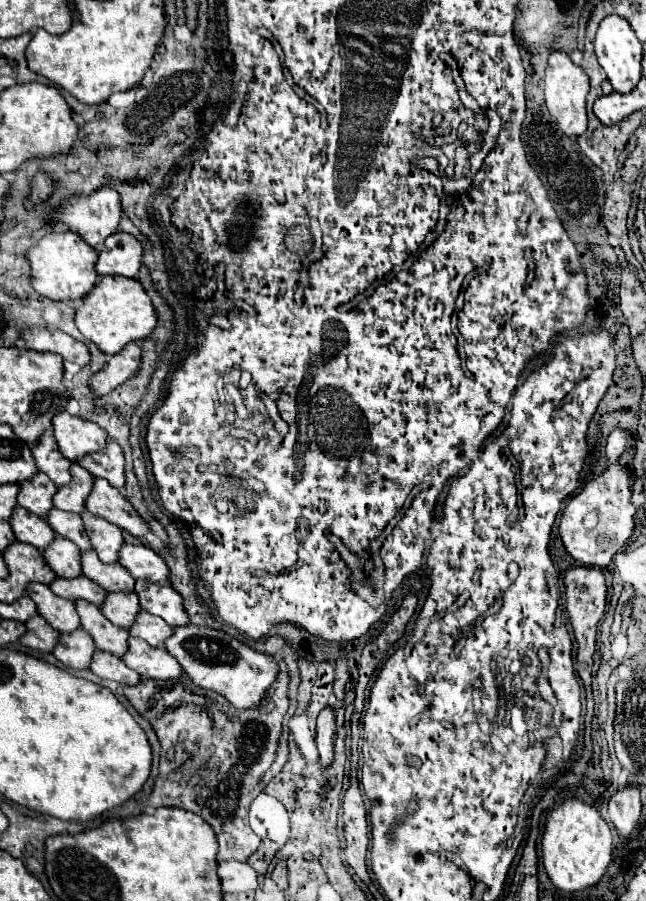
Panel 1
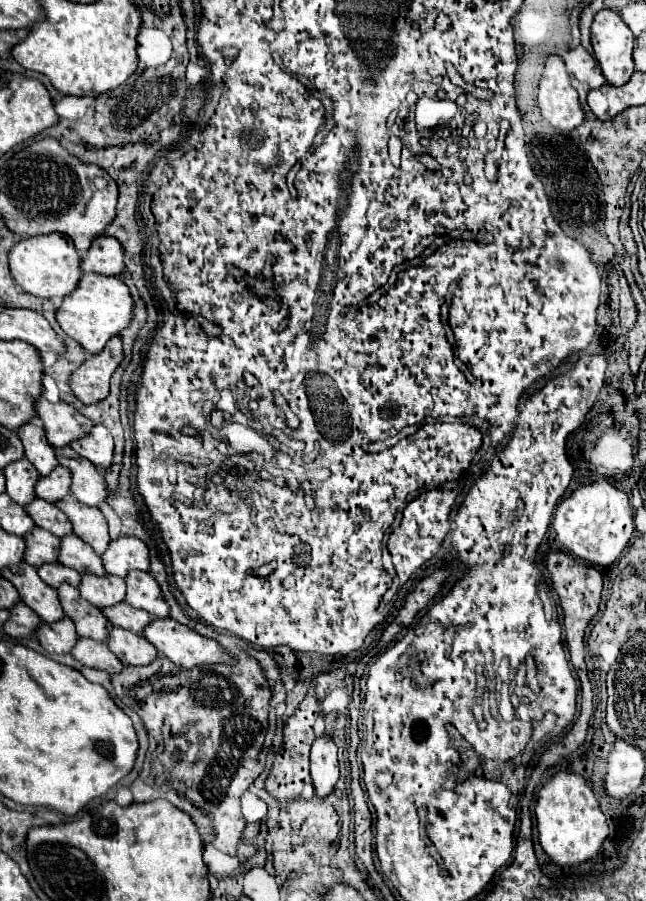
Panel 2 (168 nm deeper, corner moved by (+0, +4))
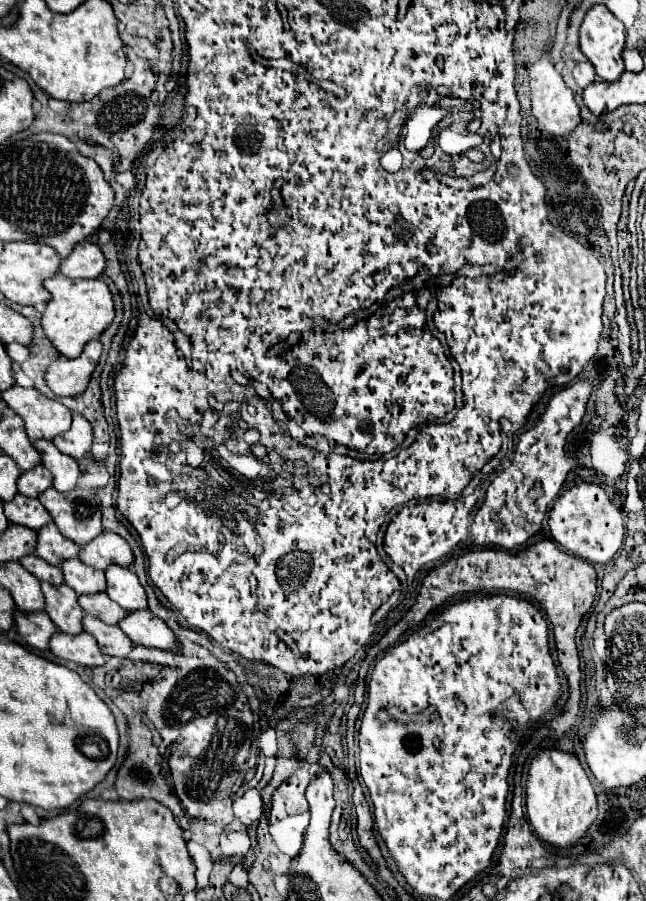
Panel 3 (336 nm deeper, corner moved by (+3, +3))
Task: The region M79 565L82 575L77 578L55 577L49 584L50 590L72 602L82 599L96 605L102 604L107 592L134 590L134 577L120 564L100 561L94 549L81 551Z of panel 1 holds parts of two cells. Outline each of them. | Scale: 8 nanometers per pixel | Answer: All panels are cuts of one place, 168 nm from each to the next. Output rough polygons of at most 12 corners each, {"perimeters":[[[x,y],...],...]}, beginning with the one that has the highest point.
{"perimeters":[[[81,551],[79,565],[106,592],[132,592],[134,577],[120,564]],[[84,575],[55,577],[49,588],[75,602],[102,604],[106,590]]]}

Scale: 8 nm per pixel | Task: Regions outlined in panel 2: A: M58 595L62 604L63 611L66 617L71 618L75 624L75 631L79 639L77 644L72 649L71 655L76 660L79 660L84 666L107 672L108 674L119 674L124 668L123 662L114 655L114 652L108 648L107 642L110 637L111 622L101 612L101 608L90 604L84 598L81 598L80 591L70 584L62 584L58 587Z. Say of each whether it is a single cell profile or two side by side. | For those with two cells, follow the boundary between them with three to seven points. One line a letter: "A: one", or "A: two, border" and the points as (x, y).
A: two, border (79, 637), (88, 637), (106, 643)

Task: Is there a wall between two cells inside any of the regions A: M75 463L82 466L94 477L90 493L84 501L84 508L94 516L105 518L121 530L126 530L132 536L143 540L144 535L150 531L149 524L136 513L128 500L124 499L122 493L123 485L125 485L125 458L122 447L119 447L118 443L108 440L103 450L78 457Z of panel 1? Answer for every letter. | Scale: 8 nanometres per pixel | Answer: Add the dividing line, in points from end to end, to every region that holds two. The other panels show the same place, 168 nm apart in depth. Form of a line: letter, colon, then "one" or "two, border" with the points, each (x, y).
A: two, border (94, 477), (102, 477), (121, 490)

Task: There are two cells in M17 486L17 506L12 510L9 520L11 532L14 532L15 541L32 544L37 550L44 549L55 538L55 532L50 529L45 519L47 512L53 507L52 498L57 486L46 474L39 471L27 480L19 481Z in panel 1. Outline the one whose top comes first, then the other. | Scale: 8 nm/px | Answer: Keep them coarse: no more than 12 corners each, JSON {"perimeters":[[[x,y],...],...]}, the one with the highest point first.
{"perimeters":[[[43,472],[17,483],[17,505],[39,518],[57,486]],[[20,505],[9,523],[15,541],[37,550],[55,538],[45,518]]]}

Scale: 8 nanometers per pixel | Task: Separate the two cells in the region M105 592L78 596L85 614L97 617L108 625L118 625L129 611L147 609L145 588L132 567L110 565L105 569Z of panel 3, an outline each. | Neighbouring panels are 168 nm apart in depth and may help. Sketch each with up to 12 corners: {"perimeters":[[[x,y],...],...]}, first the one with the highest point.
{"perimeters":[[[110,565],[104,593],[128,612],[148,608],[132,567]],[[104,592],[78,596],[85,614],[118,625],[128,613]]]}

